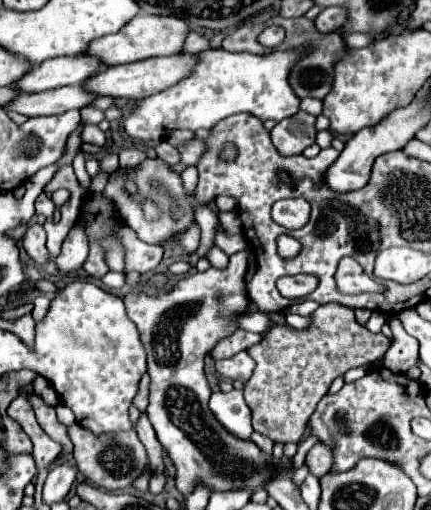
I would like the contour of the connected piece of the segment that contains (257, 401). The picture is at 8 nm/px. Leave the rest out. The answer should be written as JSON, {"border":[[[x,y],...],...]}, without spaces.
{"border":[[[322,304],[314,314],[314,322],[306,330],[292,330],[288,326],[272,326],[260,344],[246,352],[256,360],[252,378],[244,386],[244,399],[252,413],[254,431],[270,436],[274,442],[300,442],[306,434],[308,420],[316,410],[320,398],[328,392],[332,382],[356,366],[368,366],[380,360],[390,348],[390,340],[384,334],[374,334],[366,326],[360,326],[354,318],[354,310],[340,304]]]}

